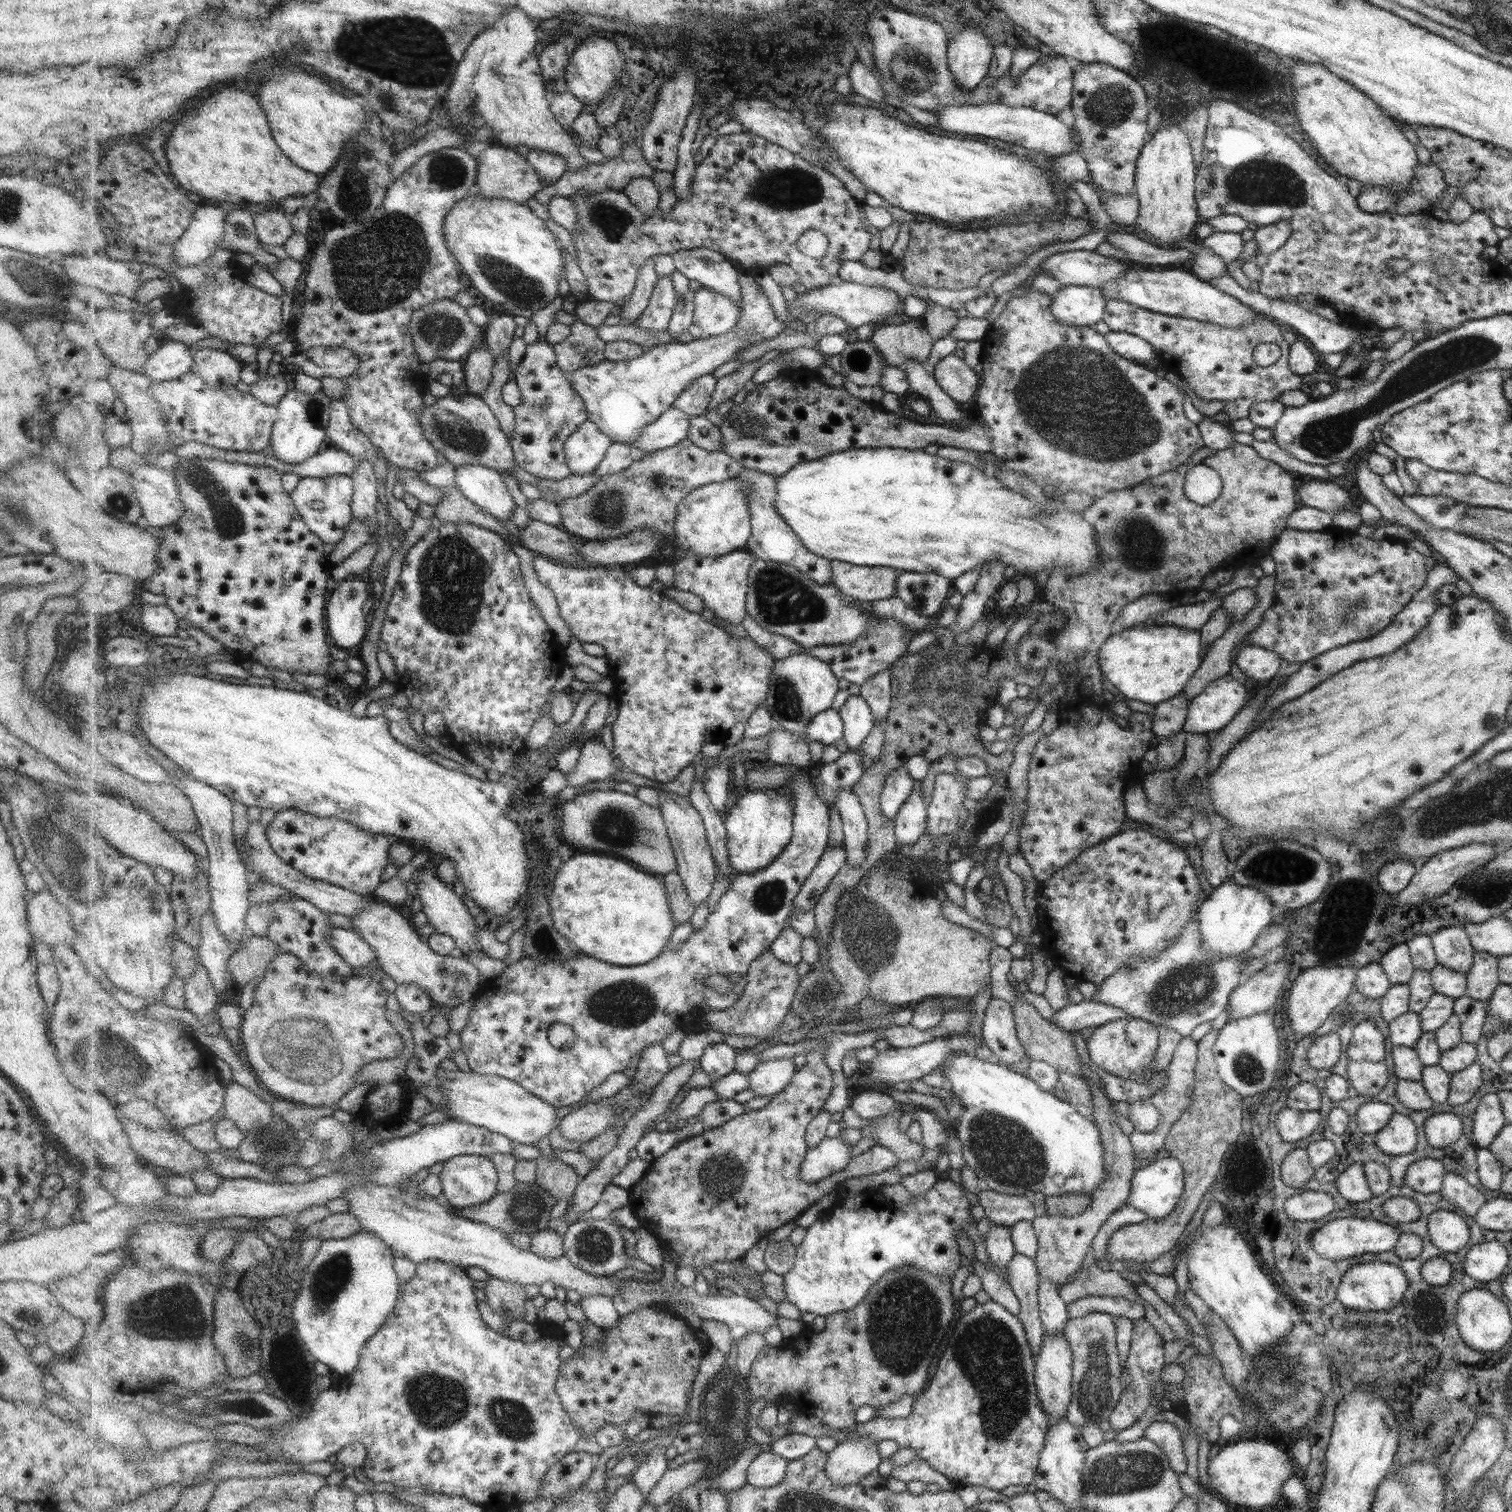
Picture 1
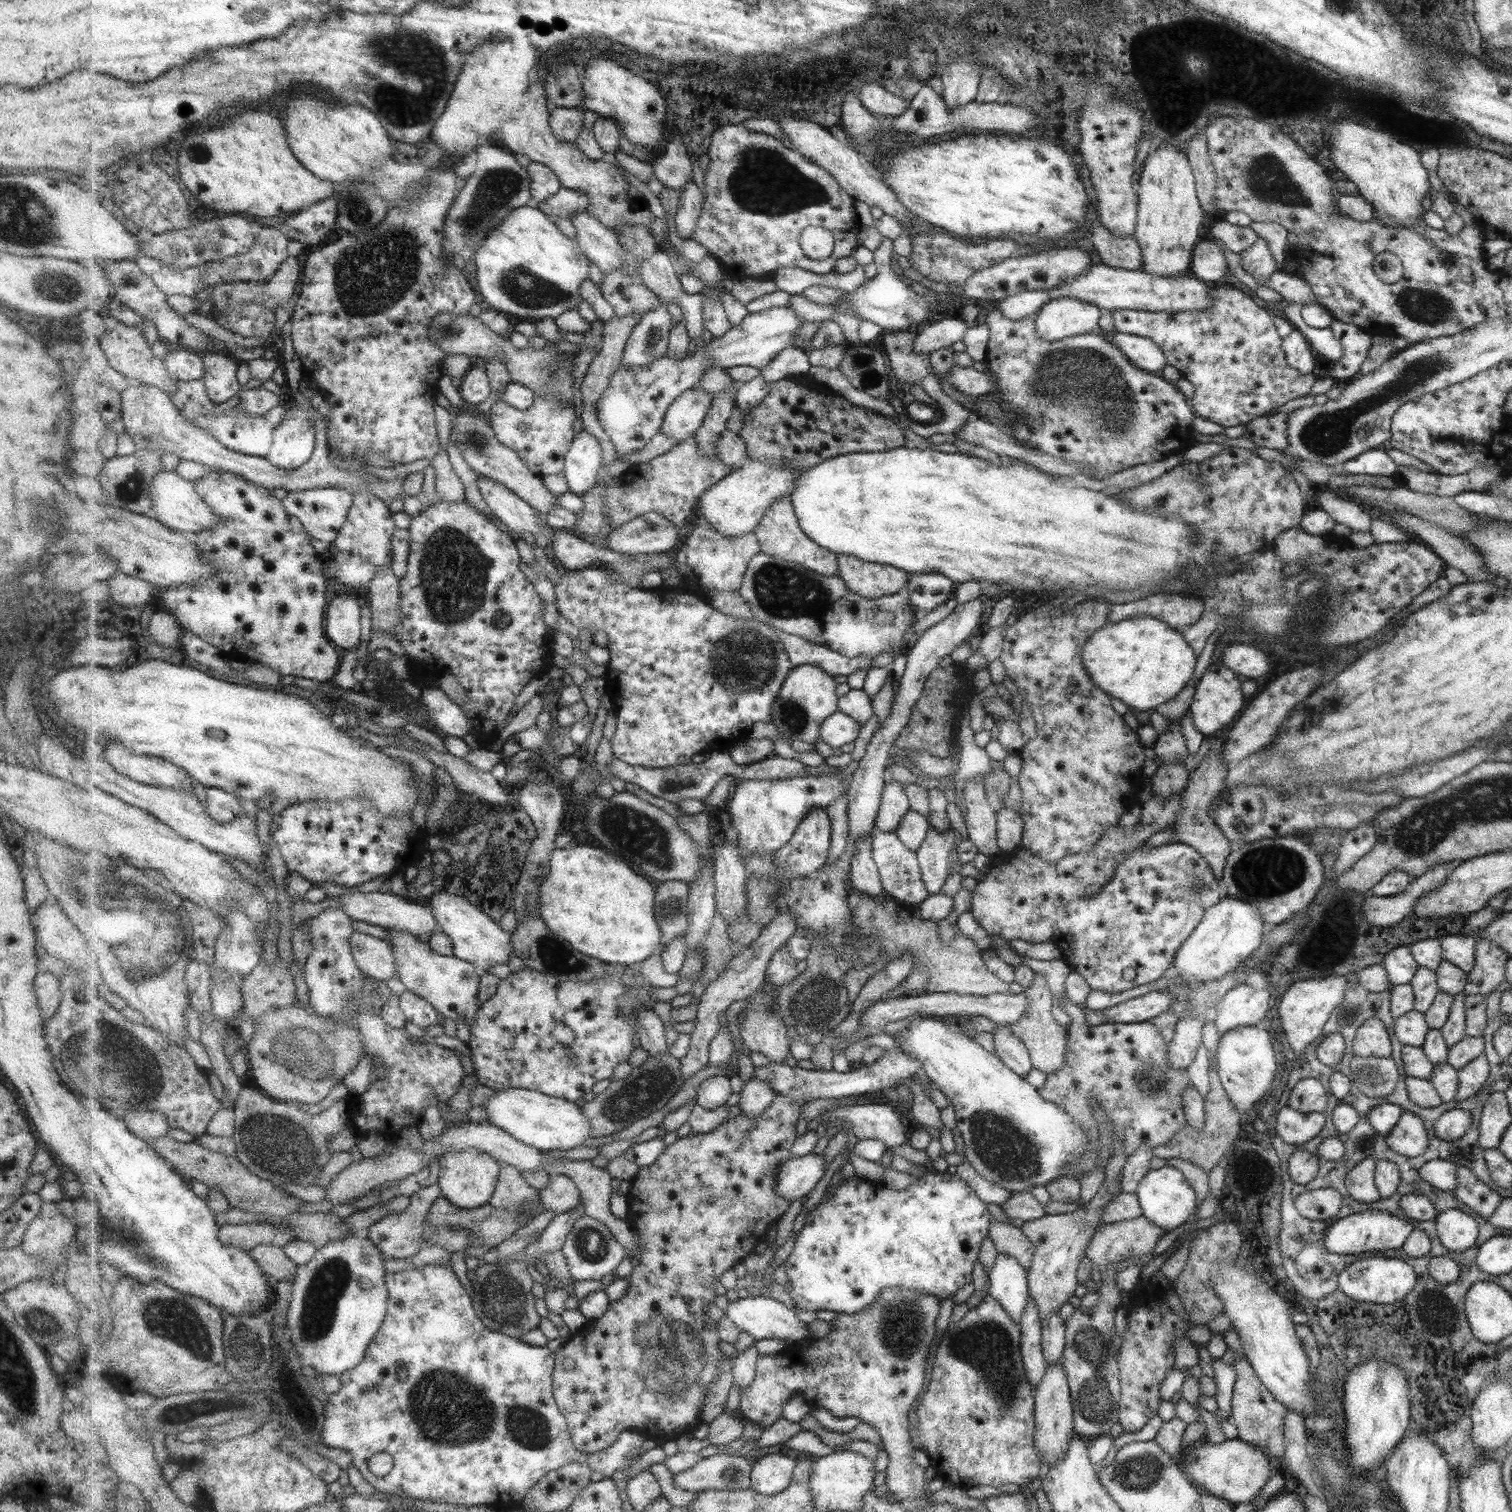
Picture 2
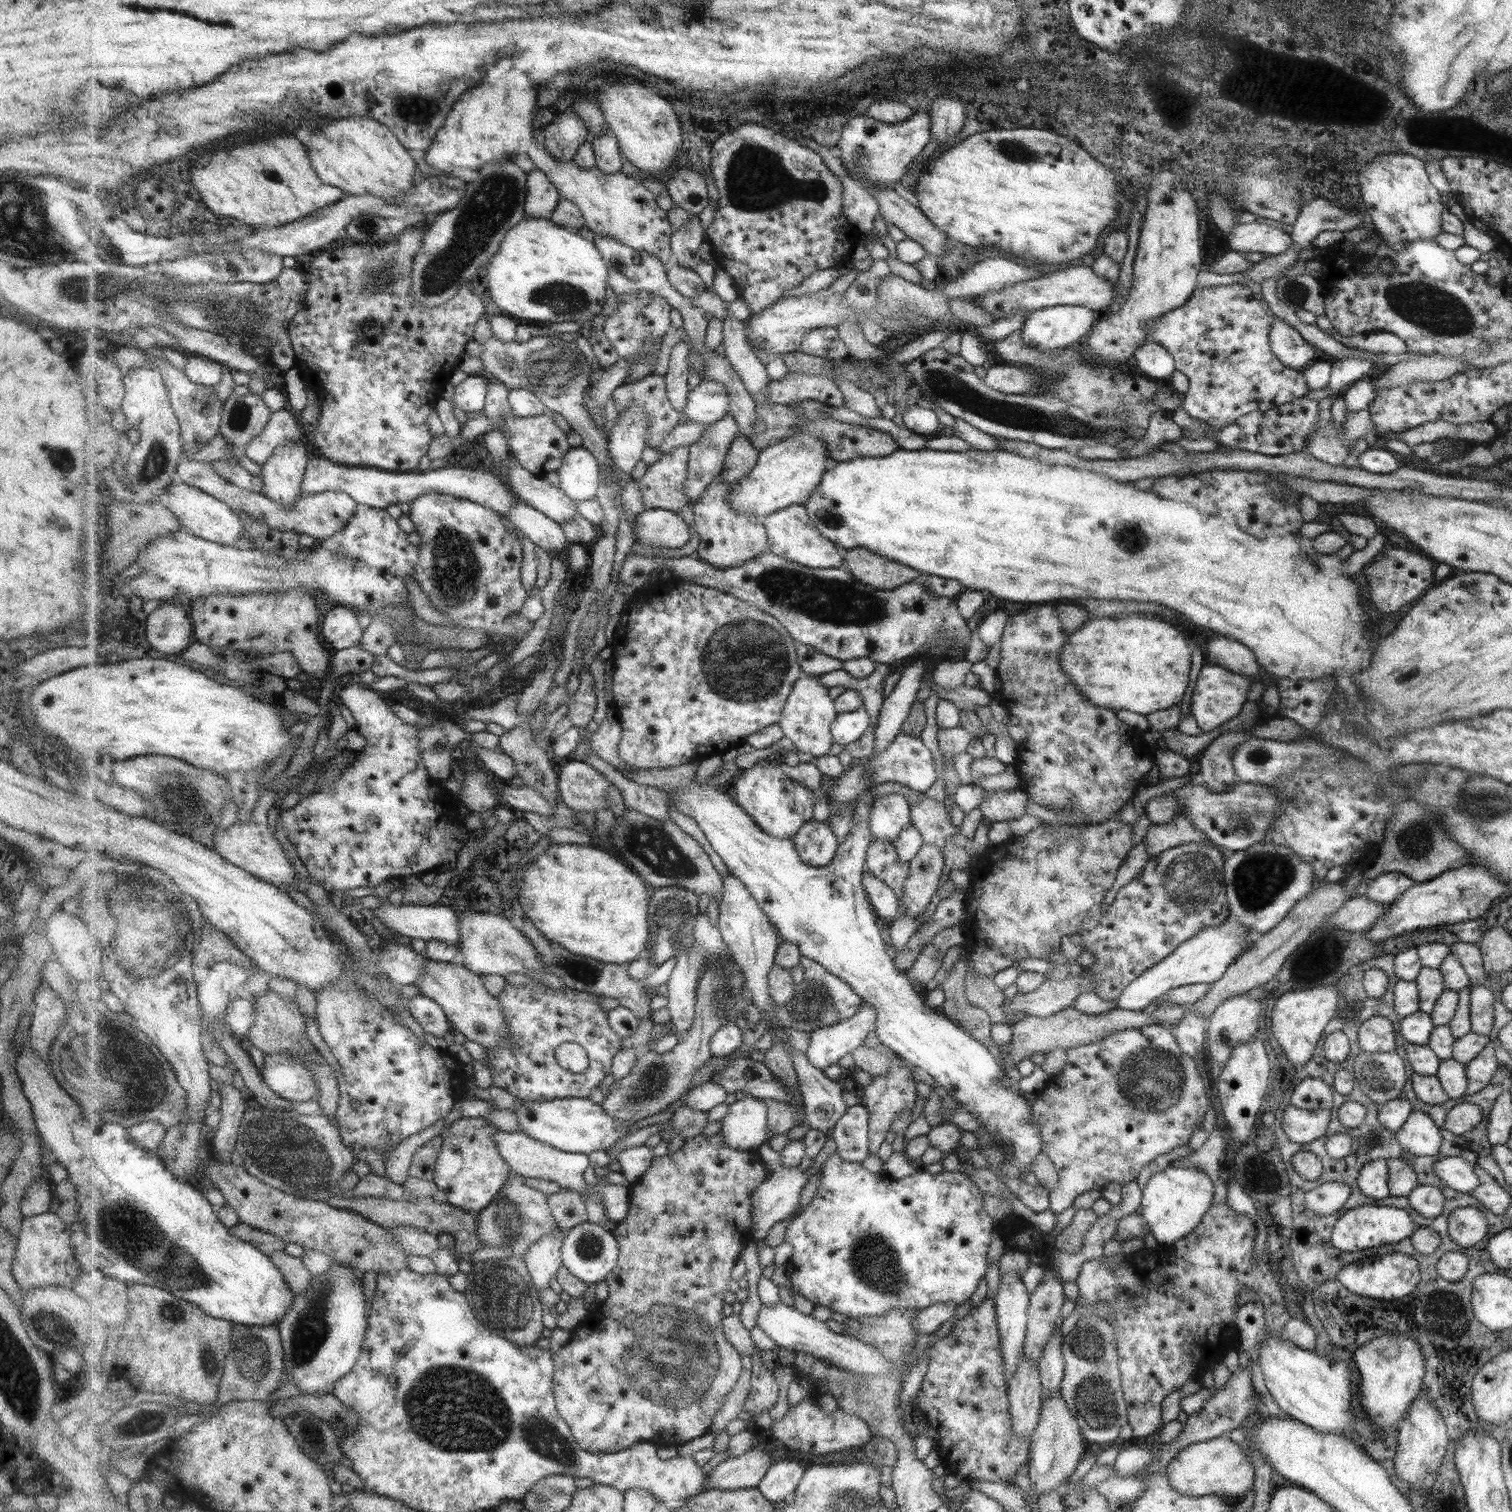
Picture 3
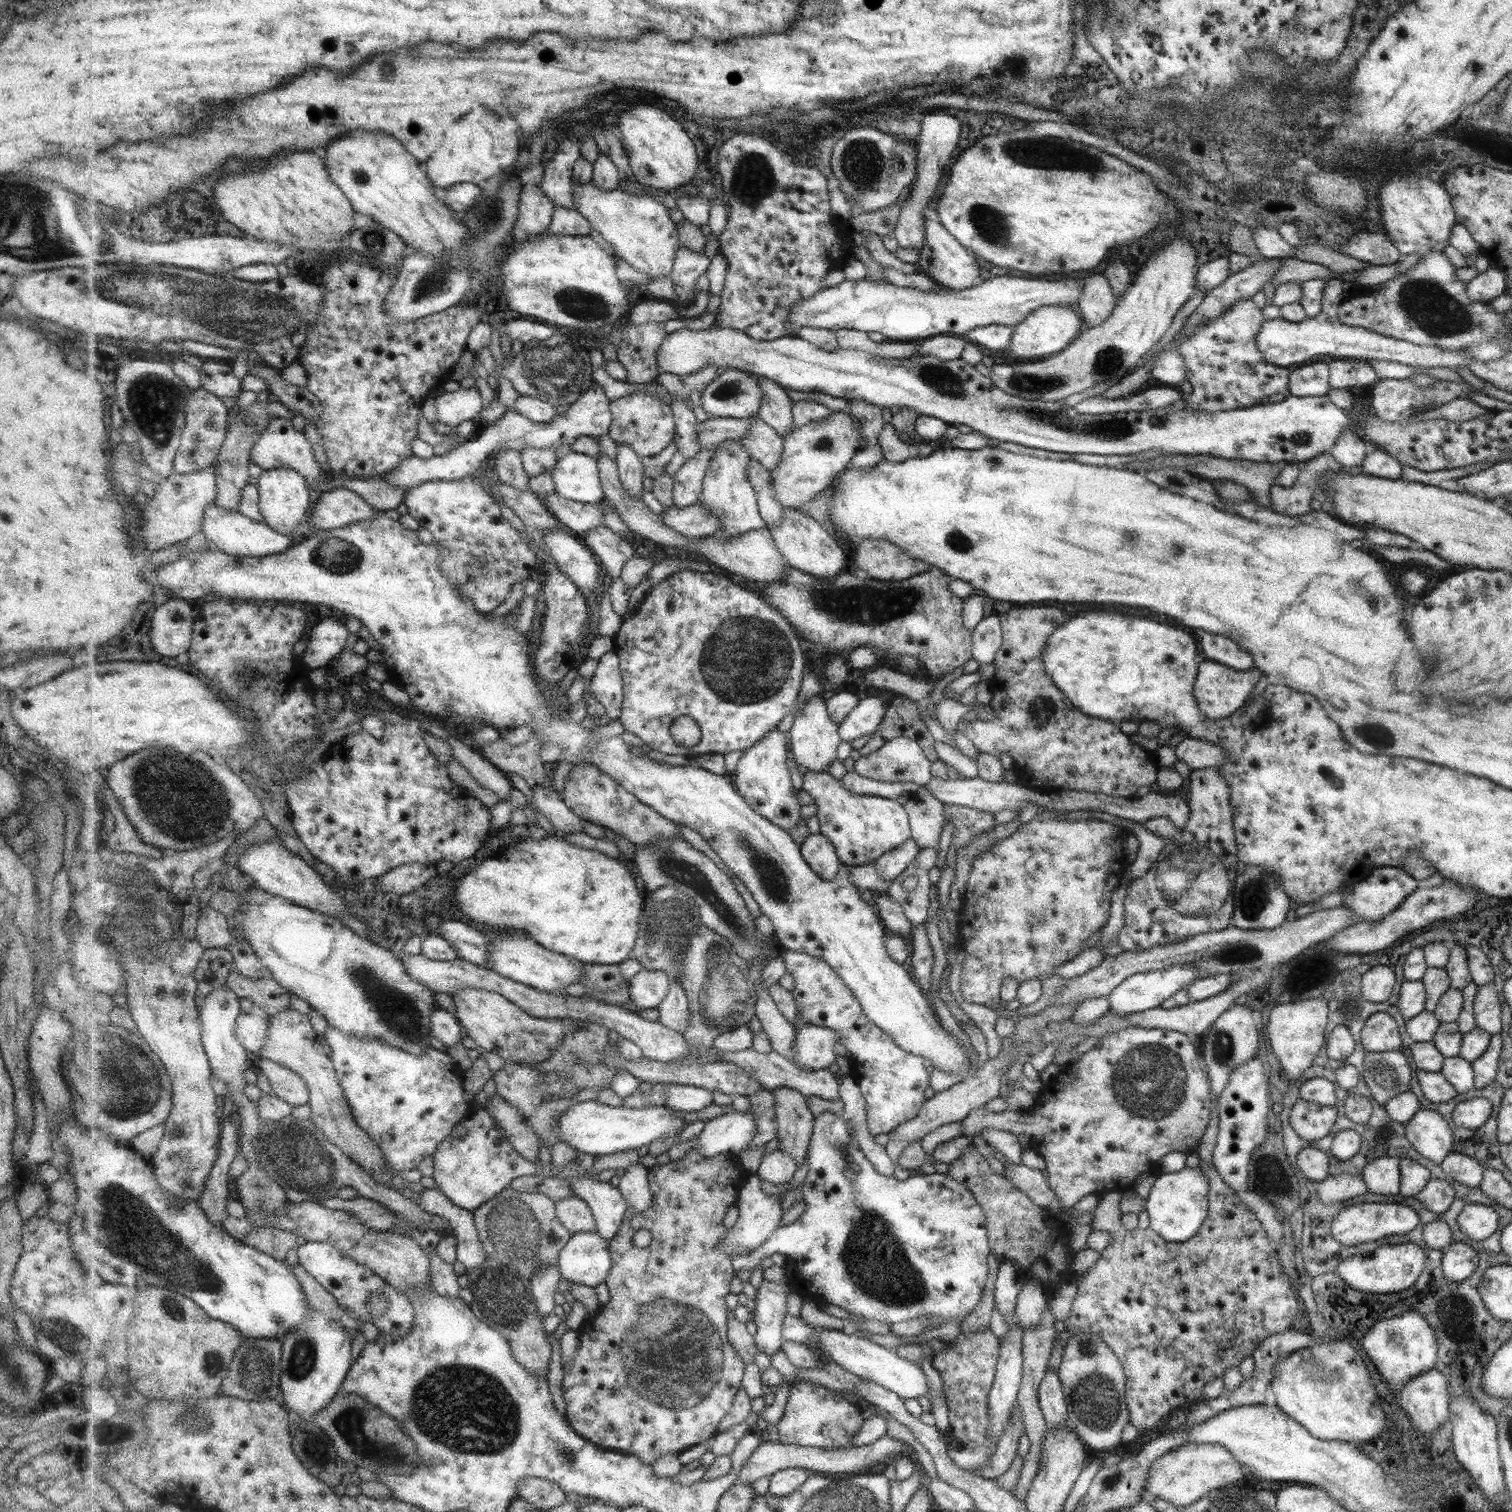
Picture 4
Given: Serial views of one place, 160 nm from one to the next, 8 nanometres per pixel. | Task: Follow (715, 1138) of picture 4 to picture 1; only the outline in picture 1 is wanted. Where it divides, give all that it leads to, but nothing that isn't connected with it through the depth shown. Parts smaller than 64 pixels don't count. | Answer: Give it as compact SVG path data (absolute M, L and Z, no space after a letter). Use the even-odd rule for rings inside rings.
M791 1058L760 1062L749 1076L751 1078L749 1090L755 1096L777 1096L785 1091L797 1072L797 1064Z

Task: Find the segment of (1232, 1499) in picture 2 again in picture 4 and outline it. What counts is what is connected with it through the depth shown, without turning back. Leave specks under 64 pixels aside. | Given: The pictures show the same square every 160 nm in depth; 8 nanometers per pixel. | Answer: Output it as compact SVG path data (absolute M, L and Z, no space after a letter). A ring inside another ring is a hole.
M1186 1443L1156 1458L1149 1467L1144 1495L1159 1497L1175 1506L1187 1506L1206 1496L1211 1490L1239 1486L1243 1482L1242 1464L1220 1444Z

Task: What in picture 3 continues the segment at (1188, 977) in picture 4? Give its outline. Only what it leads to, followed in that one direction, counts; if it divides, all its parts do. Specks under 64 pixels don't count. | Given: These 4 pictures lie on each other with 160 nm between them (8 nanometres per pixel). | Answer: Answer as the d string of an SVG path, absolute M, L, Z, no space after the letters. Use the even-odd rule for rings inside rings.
M1227 917L1226 921L1215 926L1208 926L1190 939L1179 944L1173 953L1165 957L1157 965L1151 966L1146 972L1141 973L1123 989L1114 1006L1121 1010L1141 1011L1149 1002L1163 996L1171 989L1194 984L1209 984L1218 981L1223 973L1241 955L1246 948L1246 940L1250 934L1250 928L1236 921L1233 917Z

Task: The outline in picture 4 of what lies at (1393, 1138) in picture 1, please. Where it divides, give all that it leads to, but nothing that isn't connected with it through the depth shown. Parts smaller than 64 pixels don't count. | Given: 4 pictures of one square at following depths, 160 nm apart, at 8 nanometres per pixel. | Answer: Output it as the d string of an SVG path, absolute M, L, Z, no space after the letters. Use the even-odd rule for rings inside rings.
M1419 1109L1404 1125L1405 1139L1423 1157L1439 1165L1452 1152L1452 1131L1437 1111Z

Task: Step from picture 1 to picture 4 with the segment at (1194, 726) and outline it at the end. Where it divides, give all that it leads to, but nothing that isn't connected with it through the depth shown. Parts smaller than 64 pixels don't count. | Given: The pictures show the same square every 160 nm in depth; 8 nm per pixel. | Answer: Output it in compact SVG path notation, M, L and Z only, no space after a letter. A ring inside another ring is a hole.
M1203 660L1199 663L1198 677L1195 678L1194 695L1195 702L1198 702L1199 713L1203 715L1205 722L1211 720L1227 719L1231 714L1239 711L1247 696L1251 694L1257 678L1258 670L1235 670L1229 666L1223 666L1213 661Z

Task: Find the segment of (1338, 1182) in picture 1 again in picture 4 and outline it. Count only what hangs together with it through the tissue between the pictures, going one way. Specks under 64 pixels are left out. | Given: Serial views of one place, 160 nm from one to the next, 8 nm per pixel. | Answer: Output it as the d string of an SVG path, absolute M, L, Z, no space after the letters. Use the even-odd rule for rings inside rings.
M1382 1156L1368 1162L1360 1172L1367 1190L1373 1194L1397 1194L1399 1190L1398 1158Z

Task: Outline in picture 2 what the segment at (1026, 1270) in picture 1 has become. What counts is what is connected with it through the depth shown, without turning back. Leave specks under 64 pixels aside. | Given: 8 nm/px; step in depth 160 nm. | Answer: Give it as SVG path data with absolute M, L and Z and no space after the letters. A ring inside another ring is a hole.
M1029 1296L1017 1323L1020 1325L1019 1351L1023 1372L1035 1388L1045 1374L1046 1362L1041 1352L1040 1312Z

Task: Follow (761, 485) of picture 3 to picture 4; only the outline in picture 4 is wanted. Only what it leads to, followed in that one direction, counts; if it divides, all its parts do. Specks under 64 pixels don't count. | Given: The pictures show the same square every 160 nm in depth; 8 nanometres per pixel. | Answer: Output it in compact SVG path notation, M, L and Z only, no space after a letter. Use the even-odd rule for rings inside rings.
M837 411L826 419L811 421L802 427L795 428L794 431L784 436L783 456L771 472L774 495L780 504L786 509L802 508L834 484L838 476L848 468L850 460L862 450L859 447L859 434L855 429L856 426L862 428L862 424L858 422L856 416L851 413Z

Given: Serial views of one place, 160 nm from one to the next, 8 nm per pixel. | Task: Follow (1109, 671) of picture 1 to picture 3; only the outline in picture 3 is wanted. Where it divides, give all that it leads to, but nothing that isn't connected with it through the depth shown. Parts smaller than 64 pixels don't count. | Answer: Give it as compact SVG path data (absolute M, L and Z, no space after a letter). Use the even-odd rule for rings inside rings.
M1127 616L1123 620L1109 620L1109 618L1095 618L1083 624L1067 644L1063 643L1060 653L1060 665L1066 675L1083 690L1083 696L1091 698L1091 702L1099 702L1099 707L1111 710L1125 710L1139 715L1166 710L1177 704L1187 688L1187 674L1189 674L1189 650L1185 646L1185 638L1173 626L1141 618L1141 616Z

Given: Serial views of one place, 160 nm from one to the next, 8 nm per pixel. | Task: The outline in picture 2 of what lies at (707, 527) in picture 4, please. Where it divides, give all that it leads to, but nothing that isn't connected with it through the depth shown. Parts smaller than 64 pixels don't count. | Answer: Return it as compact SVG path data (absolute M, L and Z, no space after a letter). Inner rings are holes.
M649 512L613 529L606 548L621 554L665 553L679 542L678 527L662 514Z

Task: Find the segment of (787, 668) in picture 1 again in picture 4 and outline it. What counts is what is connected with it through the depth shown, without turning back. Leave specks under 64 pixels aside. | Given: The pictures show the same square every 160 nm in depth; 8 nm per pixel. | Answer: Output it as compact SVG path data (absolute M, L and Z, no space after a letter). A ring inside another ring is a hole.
M823 697L808 698L802 708L795 710L793 726L789 730L790 752L797 764L809 771L827 771L831 762L837 758L837 748L841 744L839 725L831 720L827 707L827 701Z

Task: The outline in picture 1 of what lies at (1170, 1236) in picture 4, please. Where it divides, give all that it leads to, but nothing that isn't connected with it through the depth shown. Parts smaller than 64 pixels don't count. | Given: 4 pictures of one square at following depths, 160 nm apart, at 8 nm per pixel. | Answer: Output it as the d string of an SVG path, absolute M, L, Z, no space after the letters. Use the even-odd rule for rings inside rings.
M1173 1155L1145 1162L1133 1173L1125 1205L1129 1205L1145 1214L1149 1219L1160 1219L1173 1212L1183 1192L1183 1173L1181 1165Z

